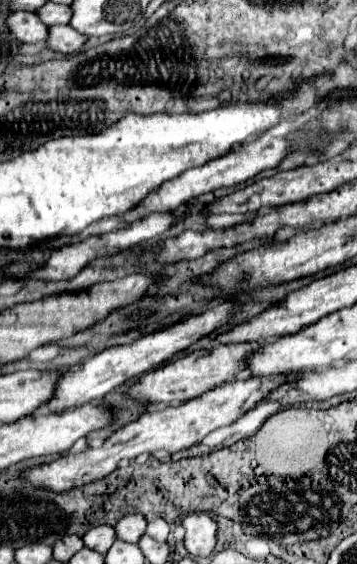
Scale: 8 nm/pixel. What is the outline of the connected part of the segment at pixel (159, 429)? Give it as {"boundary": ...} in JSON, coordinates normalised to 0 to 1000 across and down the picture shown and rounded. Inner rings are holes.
{"boundary":[[[784,661],[756,668],[695,668],[695,672],[661,672],[650,679],[627,679],[594,693],[577,693],[571,700],[521,711],[515,718],[476,718],[454,729],[403,732],[387,746],[370,746],[331,761],[286,793],[246,793],[230,803],[190,803],[174,814],[157,814],[134,824],[112,824],[95,832],[78,832],[67,842],[78,853],[90,853],[106,863],[129,863],[140,871],[190,871],[207,863],[230,863],[252,853],[286,849],[303,839],[314,839],[336,814],[381,814],[392,803],[431,803],[437,796],[465,796],[476,803],[493,803],[504,796],[527,796],[549,785],[560,785],[577,771],[616,757],[639,757],[661,750],[683,732],[711,725],[734,707],[745,707],[768,690],[779,690],[790,679],[829,676],[835,665],[818,661]]]}

